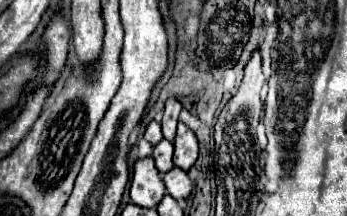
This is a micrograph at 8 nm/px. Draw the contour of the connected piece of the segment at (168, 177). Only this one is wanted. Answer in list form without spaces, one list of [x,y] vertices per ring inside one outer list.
[[[172,168],[172,172],[166,172],[164,174],[164,184],[166,184],[168,194],[176,200],[190,198],[192,188],[194,188],[192,180],[188,178],[188,174],[182,168]]]

